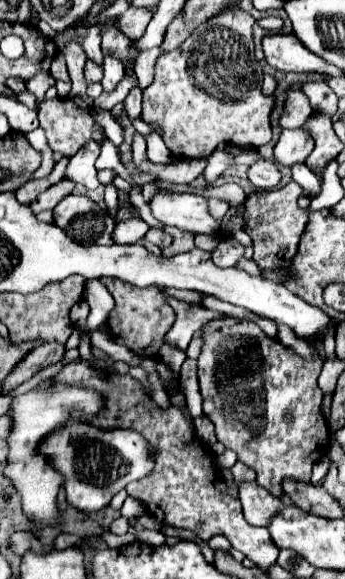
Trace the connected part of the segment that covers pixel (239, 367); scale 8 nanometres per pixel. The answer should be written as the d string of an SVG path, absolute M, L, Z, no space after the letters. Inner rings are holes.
M221 317L221 319L213 319L209 321L205 327L203 327L203 337L205 337L205 345L203 345L203 351L201 351L201 357L197 359L197 367L199 367L199 387L201 387L201 395L203 395L203 413L207 417L211 417L213 425L215 425L215 433L217 433L217 439L231 451L237 453L237 459L249 467L253 467L257 471L257 483L261 487L265 487L271 495L281 495L283 489L281 489L281 479L285 477L293 477L297 481L309 481L311 479L311 467L313 463L317 463L321 457L327 455L329 451L329 431L327 431L327 420L325 415L321 413L321 401L323 401L323 393L321 389L317 387L317 377L321 372L323 361L317 354L314 359L305 360L301 359L299 355L295 355L295 352L285 345L281 345L278 339L268 337L261 328L251 321L239 320L232 317ZM289 411L293 415L293 421L291 423L285 423L283 421L283 413Z

